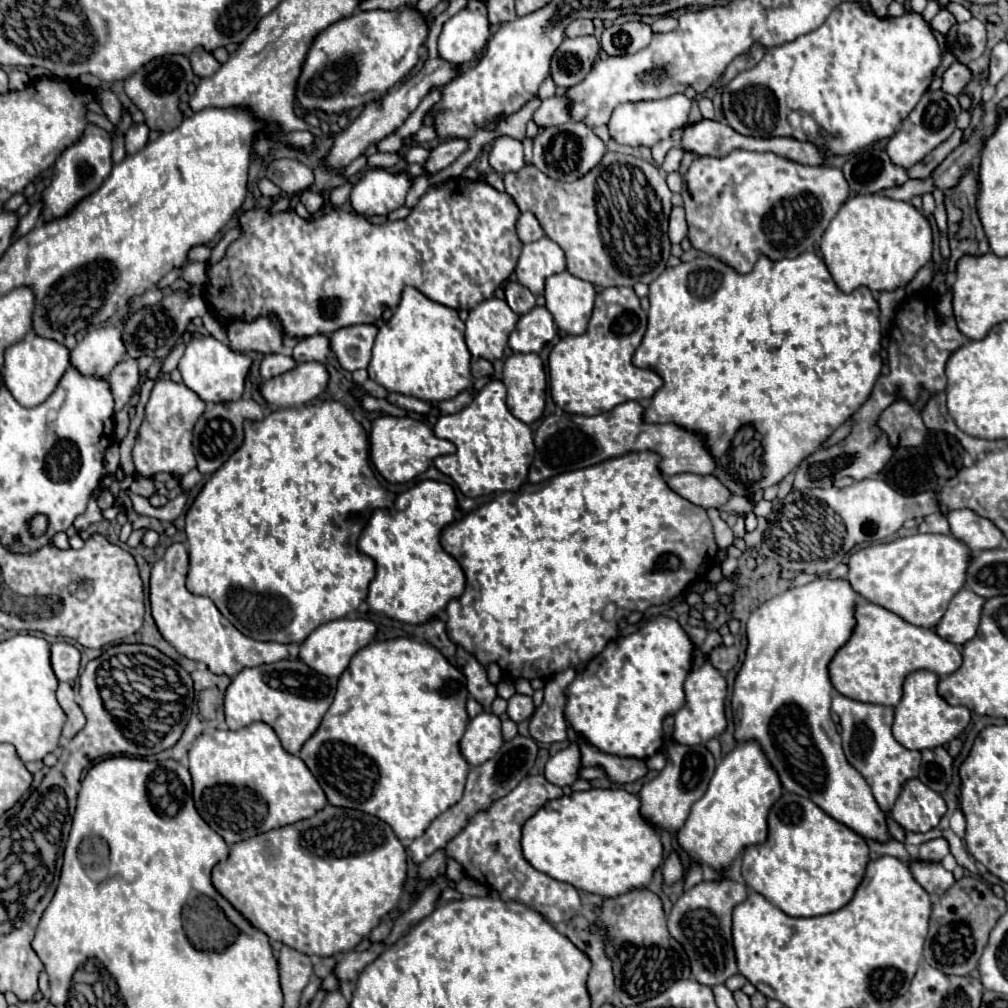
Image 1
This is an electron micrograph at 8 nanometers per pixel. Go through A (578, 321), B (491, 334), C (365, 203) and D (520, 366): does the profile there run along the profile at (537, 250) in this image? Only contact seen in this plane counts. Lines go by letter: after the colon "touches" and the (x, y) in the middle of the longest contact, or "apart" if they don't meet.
A: touches (548, 277)
B: apart
C: apart
D: apart

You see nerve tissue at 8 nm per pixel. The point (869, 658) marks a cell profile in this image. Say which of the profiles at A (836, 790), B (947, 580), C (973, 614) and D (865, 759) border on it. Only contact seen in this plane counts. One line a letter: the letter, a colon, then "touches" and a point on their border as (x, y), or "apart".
A: touches (843, 645)
B: touches (897, 614)
C: touches (946, 639)
D: touches (863, 701)

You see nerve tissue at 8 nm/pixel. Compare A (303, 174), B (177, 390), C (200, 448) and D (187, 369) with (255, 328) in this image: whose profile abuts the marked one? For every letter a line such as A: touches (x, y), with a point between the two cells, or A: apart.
A: apart
B: apart
C: apart
D: touches (237, 350)

